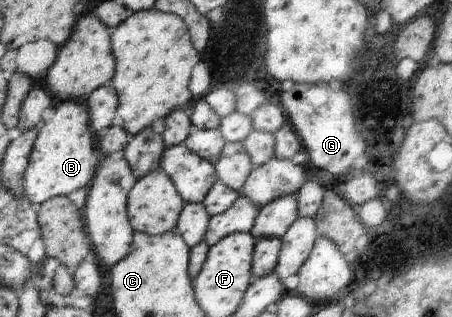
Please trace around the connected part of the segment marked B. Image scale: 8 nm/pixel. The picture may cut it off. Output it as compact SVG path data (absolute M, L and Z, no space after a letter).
M64 99L54 116L40 125L23 180L28 200L41 205L51 198L68 196L78 188L91 186L97 173L94 164L97 146L94 146L94 134L90 130L90 113L82 104Z

